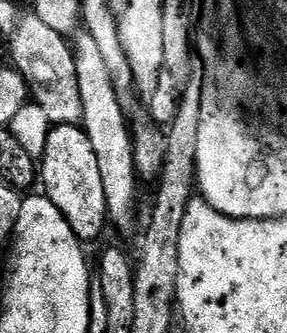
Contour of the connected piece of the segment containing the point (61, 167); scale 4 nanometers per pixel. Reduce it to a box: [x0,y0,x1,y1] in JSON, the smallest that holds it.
[38,125,108,243]

